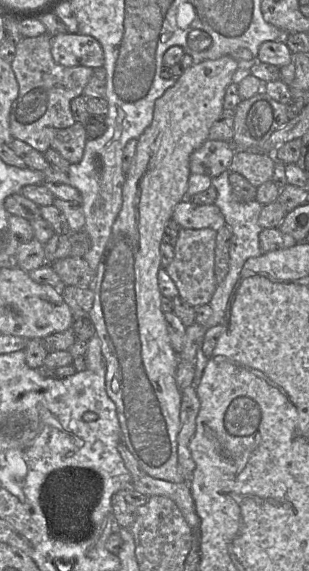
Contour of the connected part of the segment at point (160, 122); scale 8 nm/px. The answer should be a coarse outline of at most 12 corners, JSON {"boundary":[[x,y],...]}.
{"boundary":[[193,64],[138,138],[92,285],[121,442],[184,482],[160,246],[224,110]]}

